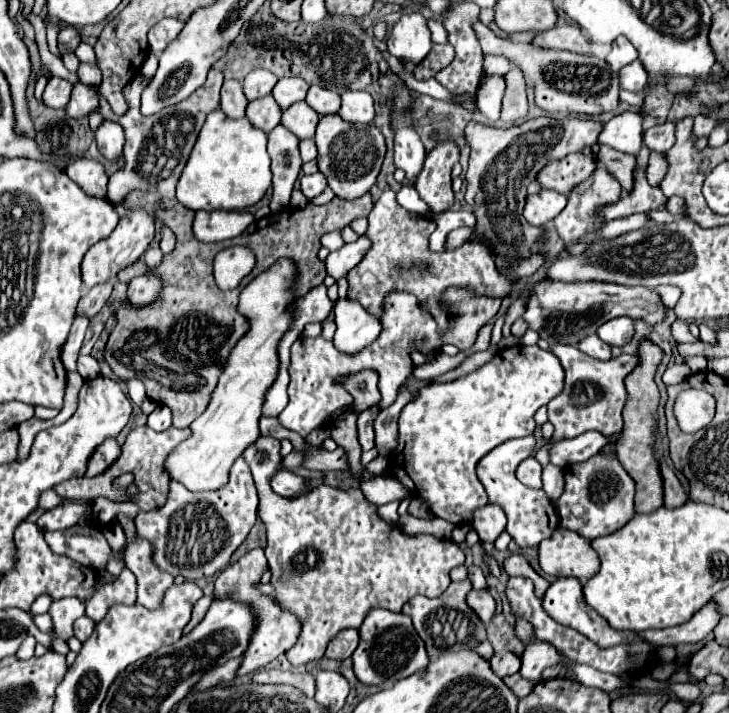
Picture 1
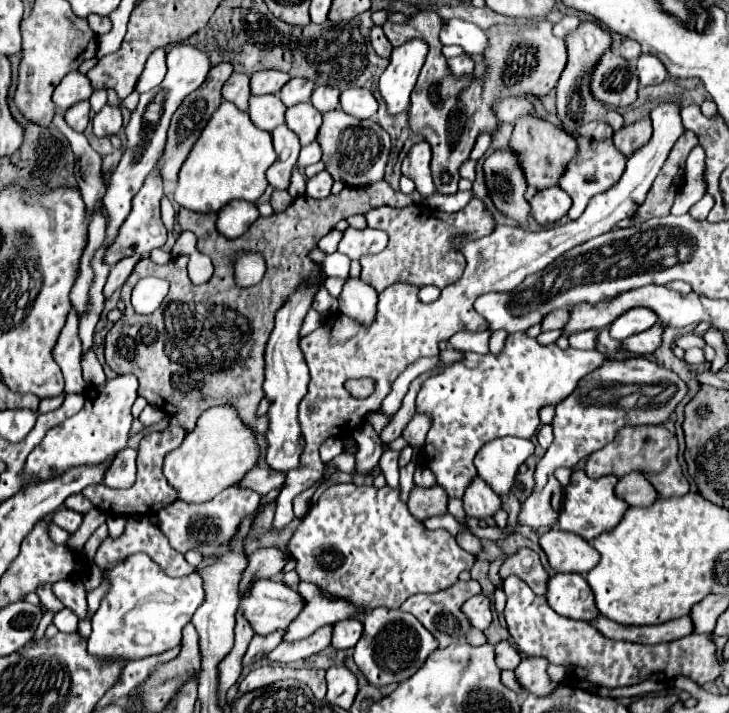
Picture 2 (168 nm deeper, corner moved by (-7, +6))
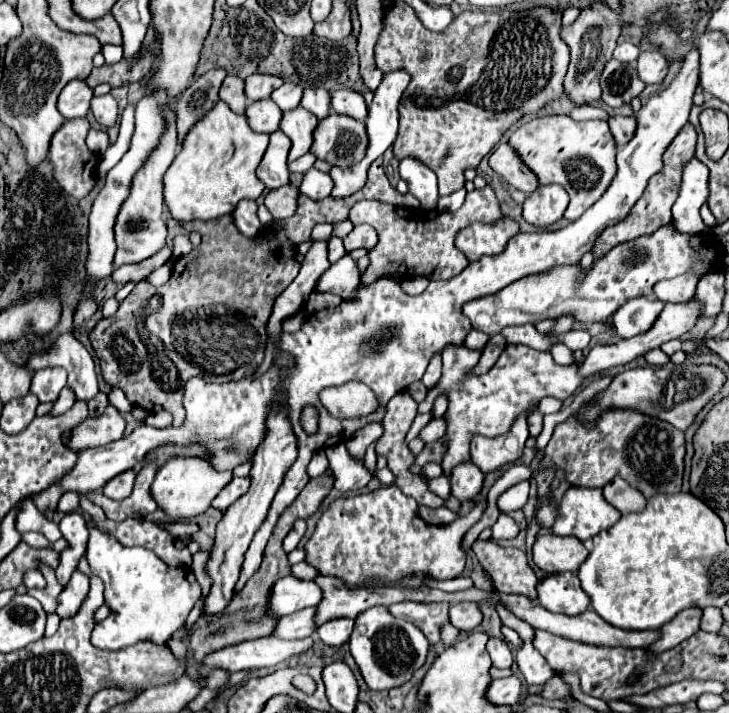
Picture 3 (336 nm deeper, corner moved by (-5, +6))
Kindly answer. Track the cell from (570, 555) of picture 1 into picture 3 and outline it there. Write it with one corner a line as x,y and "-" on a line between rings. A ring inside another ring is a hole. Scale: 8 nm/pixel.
554,533
540,535
534,543
534,563
546,573
576,573
588,557
586,545
576,537
560,537

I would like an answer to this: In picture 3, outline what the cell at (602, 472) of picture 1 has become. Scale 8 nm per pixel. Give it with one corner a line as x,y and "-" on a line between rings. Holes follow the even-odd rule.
570,487
560,501
560,515
552,531
586,541
612,527
620,515
618,509
606,503
600,487

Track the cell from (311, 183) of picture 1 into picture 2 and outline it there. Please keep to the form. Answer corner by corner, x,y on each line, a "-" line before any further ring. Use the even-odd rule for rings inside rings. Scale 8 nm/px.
322,171
322,173
318,173
318,175
314,175
314,177
308,179
306,193
308,193
310,197
314,197
314,199
324,199
324,197
330,195
332,183
334,183
332,175
328,175
326,171

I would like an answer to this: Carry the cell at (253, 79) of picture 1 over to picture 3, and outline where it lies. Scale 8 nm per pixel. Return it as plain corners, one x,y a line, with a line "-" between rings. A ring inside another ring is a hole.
250,75
246,77
246,97
250,101
268,99
274,89
278,89
284,81
274,75

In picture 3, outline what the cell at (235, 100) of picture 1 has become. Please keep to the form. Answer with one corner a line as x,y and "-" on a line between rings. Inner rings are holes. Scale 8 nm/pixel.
228,75
220,87
220,99
228,103
234,113
244,113
246,109
246,95
244,95
244,79
236,75

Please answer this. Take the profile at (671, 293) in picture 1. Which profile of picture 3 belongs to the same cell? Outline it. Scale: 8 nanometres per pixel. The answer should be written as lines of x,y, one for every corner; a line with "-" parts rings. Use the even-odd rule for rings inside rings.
686,273
682,277
666,279
654,285
654,295
660,301
688,301
694,295
696,283
698,283
698,277
694,277
692,273

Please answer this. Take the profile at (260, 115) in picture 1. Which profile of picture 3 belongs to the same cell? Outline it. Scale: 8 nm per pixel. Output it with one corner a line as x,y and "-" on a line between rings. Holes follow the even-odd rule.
262,99
246,107
246,117
248,117
248,125
256,133
274,133
280,125
282,111
278,109
278,105
274,105
272,99

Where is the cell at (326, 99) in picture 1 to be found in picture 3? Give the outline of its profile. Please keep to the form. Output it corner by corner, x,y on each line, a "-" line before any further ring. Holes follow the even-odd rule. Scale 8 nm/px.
310,87
304,91
300,105
310,113
314,113
318,119
324,119
330,113
330,93
320,87

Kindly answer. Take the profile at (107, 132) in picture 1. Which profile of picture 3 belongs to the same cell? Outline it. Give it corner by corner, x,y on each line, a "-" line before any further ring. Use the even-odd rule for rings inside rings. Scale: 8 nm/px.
102,95
92,99
92,113
102,127
112,127
118,121
116,99
112,95

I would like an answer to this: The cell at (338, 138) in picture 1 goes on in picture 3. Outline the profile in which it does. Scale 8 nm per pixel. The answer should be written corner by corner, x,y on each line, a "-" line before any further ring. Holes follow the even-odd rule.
330,113
318,123
310,151
332,167
348,169
364,159
368,143
366,125
362,121

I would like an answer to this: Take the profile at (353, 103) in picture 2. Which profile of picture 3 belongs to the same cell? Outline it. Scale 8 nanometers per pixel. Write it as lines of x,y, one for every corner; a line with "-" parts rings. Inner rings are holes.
352,89
334,91
332,93
332,109
340,115
348,115
358,121
366,121
366,117
368,117
368,107
366,107
364,97

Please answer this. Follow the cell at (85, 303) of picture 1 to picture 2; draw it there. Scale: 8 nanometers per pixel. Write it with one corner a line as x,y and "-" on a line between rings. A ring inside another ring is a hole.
128,257
128,259
124,259
124,261
118,261
118,263
110,269
110,275
108,275
108,281
106,281
106,287
104,287
104,295
106,295
106,297
110,297
116,289
120,289
120,287
126,283
126,279
130,277
132,269
136,267
136,263
138,263
140,259
142,259
142,257

